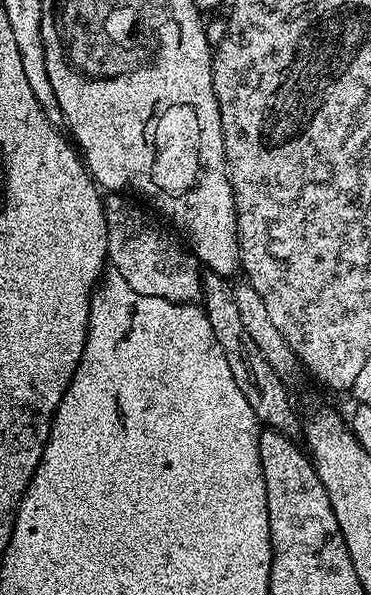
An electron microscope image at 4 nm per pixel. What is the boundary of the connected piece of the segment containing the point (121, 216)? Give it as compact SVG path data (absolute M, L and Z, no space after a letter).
M111 192L103 200L107 229L107 256L114 273L123 277L125 284L129 284L133 292L141 292L141 296L161 296L170 302L198 303L203 293L203 274L199 259L191 253L190 249L185 248L182 241L174 242L141 207L134 206L127 198L130 197L119 192Z

